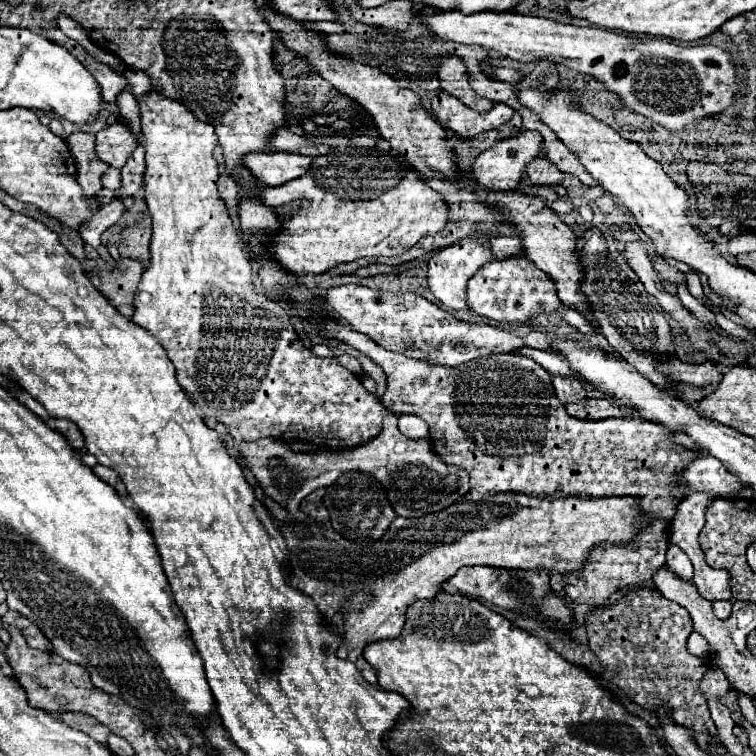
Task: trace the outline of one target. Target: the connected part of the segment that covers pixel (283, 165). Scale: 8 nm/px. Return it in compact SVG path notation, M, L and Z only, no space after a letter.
M251 152L243 158L243 162L259 178L263 186L281 186L309 172L313 158L285 152L271 152L271 154Z

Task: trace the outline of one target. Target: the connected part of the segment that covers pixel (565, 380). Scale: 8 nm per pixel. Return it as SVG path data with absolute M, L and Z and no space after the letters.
M553 376L553 388L557 398L563 404L569 402L581 402L587 398L587 390L583 386L583 382L579 382L577 378L569 378L569 376Z

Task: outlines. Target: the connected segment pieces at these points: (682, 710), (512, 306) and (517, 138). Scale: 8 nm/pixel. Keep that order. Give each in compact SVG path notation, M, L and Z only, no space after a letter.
M649 582L635 586L615 604L593 608L587 614L589 648L597 654L603 666L603 678L617 684L633 702L649 712L655 712L659 706L669 706L671 714L677 714L677 724L683 724L695 732L707 730L709 734L715 734L715 724L705 696L699 692L699 680L711 662L689 654L689 632L677 632L677 618L671 618L669 610L677 612L677 604L661 596L657 588L649 588Z
M507 256L481 266L477 274L469 280L467 296L469 308L475 314L491 318L495 322L523 324L529 318L537 318L541 314L549 316L563 308L563 302L557 296L555 280L539 270L533 262L529 262L527 256Z
M521 130L509 138L503 138L495 142L491 148L481 152L471 168L471 174L479 180L479 184L487 190L517 190L521 176L525 174L525 166L537 158L539 150L543 146L543 138L535 130Z

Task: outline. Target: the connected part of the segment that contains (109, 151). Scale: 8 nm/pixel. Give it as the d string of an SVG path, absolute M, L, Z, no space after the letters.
M117 118L113 124L109 124L97 134L95 152L109 166L123 168L137 146L139 142L131 132L131 126L123 118Z

